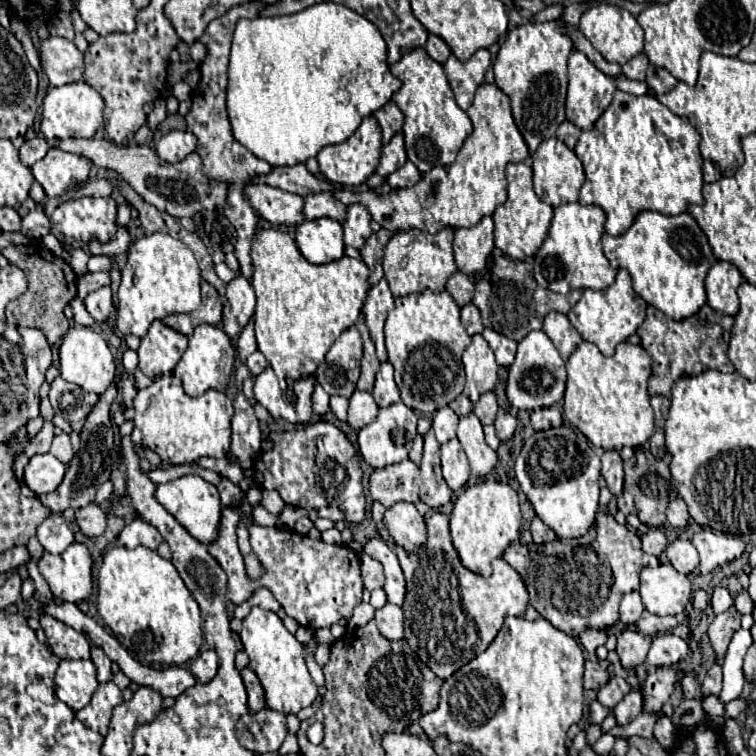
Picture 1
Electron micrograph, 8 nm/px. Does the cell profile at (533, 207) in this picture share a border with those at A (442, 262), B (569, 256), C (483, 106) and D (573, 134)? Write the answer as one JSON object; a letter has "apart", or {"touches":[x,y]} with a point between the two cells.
{"A":"apart","B":{"touches":[546,234]},"C":{"touches":[507,183]},"D":"apart"}

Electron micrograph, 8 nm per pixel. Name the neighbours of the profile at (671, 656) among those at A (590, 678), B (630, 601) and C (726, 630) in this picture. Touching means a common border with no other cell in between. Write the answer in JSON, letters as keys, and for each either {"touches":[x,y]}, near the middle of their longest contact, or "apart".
{"A":"apart","B":"apart","C":"apart"}

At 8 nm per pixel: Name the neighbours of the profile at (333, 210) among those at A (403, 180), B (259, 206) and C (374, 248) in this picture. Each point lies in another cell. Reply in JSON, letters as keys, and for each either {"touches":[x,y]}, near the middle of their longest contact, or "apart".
{"A":"apart","B":{"touches":[302,208]},"C":"apart"}

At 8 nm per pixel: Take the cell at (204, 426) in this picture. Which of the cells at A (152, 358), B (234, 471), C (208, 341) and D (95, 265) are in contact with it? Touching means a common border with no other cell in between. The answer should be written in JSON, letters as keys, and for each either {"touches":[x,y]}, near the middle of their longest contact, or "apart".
{"A":{"touches":[163,374]},"B":{"touches":[211,457]},"C":{"touches":[189,394]},"D":"apart"}

